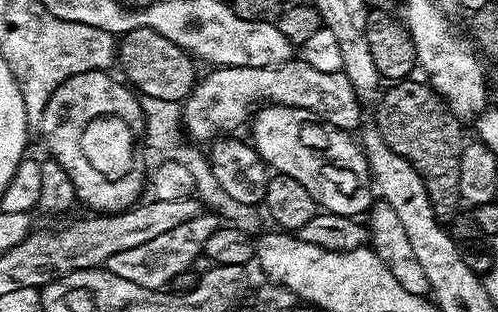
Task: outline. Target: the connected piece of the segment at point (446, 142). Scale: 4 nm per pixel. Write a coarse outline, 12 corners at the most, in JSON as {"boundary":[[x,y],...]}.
{"boundary":[[397,81],[377,132],[419,173],[437,218],[459,193],[462,120],[429,86]]}

